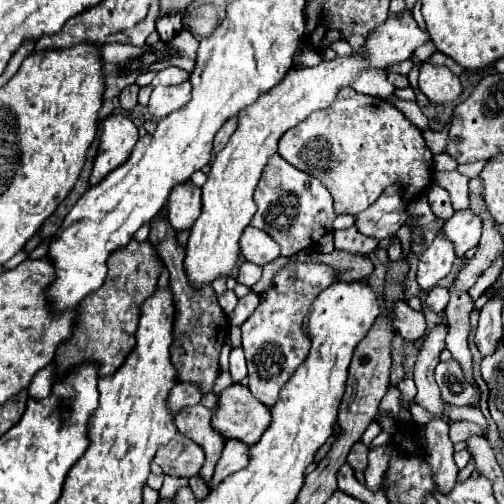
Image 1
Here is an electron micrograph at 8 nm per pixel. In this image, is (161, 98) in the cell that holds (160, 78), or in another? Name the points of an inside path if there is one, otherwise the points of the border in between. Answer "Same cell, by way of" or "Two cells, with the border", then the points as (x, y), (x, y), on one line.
Two cells, with the border (153, 87), (157, 87), (158, 85), (179, 85), (180, 83), (183, 83), (183, 81), (189, 80)

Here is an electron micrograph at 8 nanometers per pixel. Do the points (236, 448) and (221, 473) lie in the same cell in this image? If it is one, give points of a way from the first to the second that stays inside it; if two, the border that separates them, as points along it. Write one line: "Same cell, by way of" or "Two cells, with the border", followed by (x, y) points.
Same cell, by way of (220, 470)

